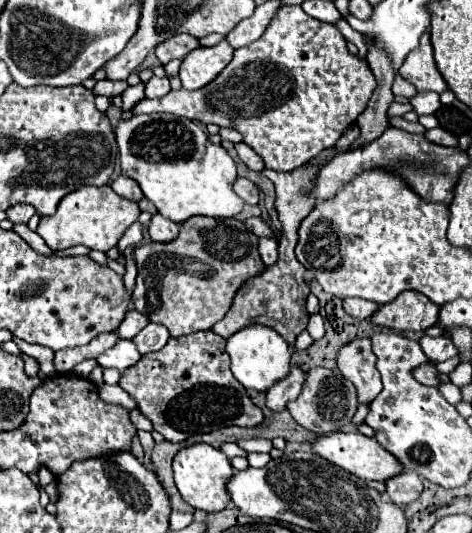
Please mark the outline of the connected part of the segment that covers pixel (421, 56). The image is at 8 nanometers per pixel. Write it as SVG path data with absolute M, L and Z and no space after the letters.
M429 32L423 34L419 48L411 50L411 54L407 54L403 66L399 68L399 74L409 80L419 92L427 92L427 90L435 90L435 92L445 92L447 84L443 80L443 76L437 70L437 64L433 60L433 46L429 42Z

